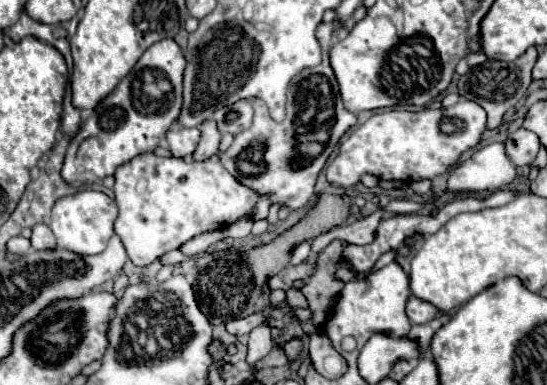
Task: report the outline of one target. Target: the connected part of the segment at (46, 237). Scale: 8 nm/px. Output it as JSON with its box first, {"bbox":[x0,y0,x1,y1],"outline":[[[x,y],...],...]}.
{"bbox":[31,224,55,250],"outline":[[[35,224],[33,234],[31,234],[31,244],[35,250],[45,250],[45,248],[55,248],[55,236],[47,224]]]}

